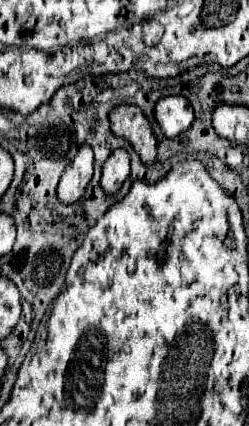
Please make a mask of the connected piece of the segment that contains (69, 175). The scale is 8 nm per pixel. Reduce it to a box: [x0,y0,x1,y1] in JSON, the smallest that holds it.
[58,147,94,205]

